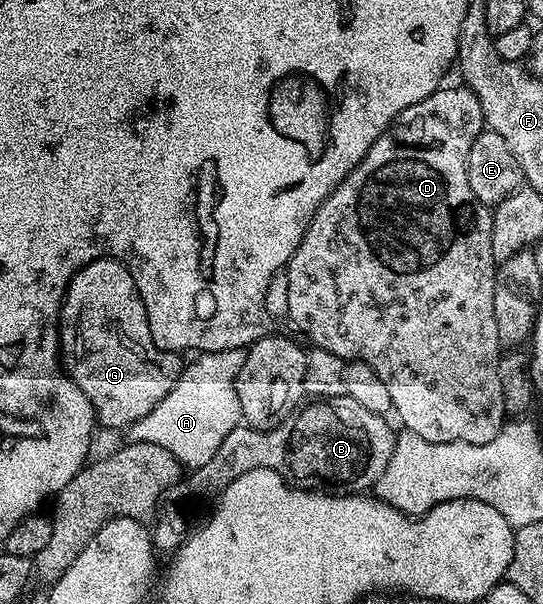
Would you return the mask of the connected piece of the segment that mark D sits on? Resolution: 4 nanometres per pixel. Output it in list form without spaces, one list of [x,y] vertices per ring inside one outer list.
[[[443,86],[424,97],[424,101],[408,105],[408,109],[398,114],[393,124],[374,142],[372,149],[368,149],[360,165],[356,165],[356,169],[348,173],[346,180],[322,202],[296,253],[292,253],[290,262],[284,268],[288,277],[286,315],[311,339],[309,342],[313,346],[328,349],[328,353],[336,353],[336,357],[347,361],[364,361],[364,365],[377,373],[392,396],[393,414],[398,414],[405,430],[416,433],[416,437],[424,437],[424,441],[429,443],[484,445],[502,431],[502,424],[507,422],[508,414],[498,372],[500,344],[494,308],[496,264],[492,257],[492,211],[478,200],[476,193],[472,193],[472,185],[468,185],[468,153],[472,149],[472,141],[476,141],[476,137],[484,129],[484,120],[478,98],[469,87],[457,86]]]

